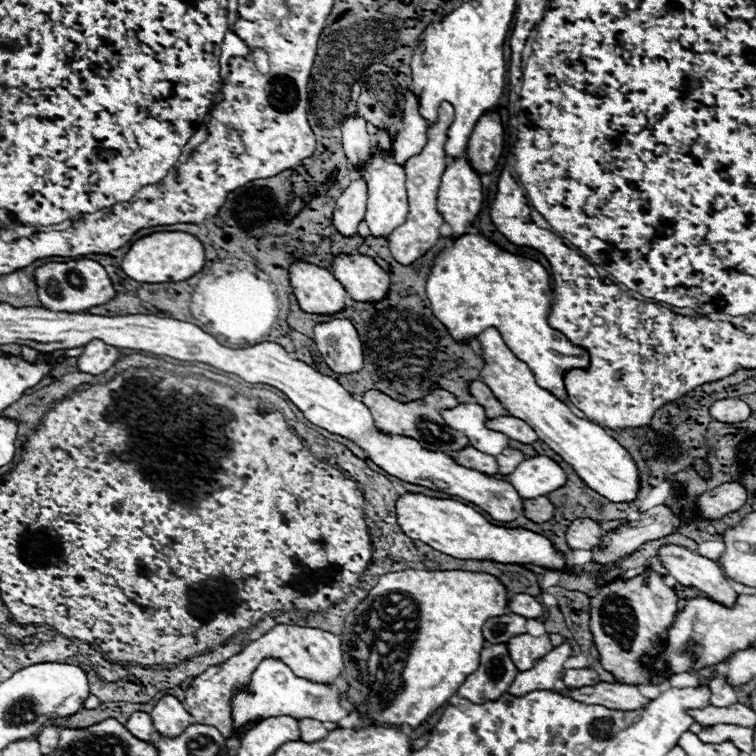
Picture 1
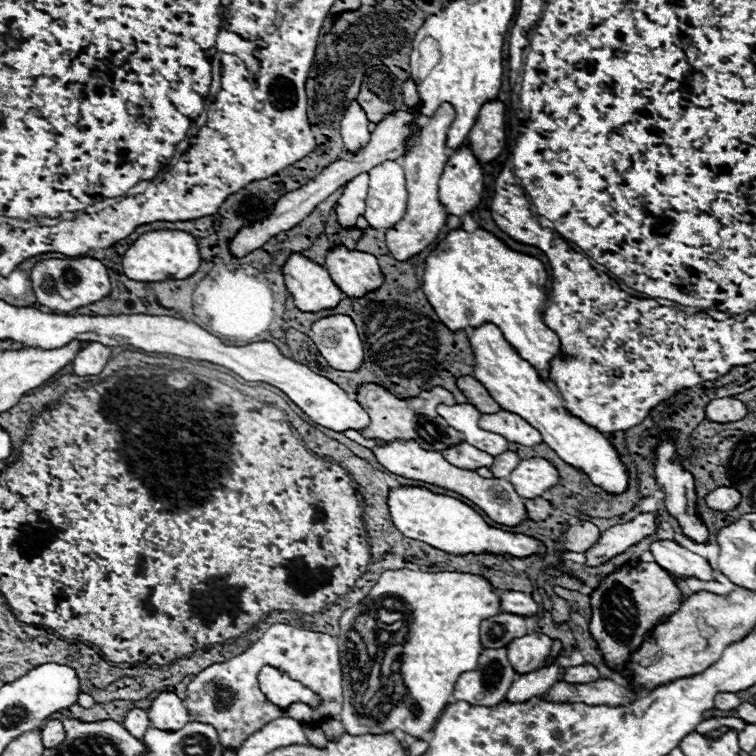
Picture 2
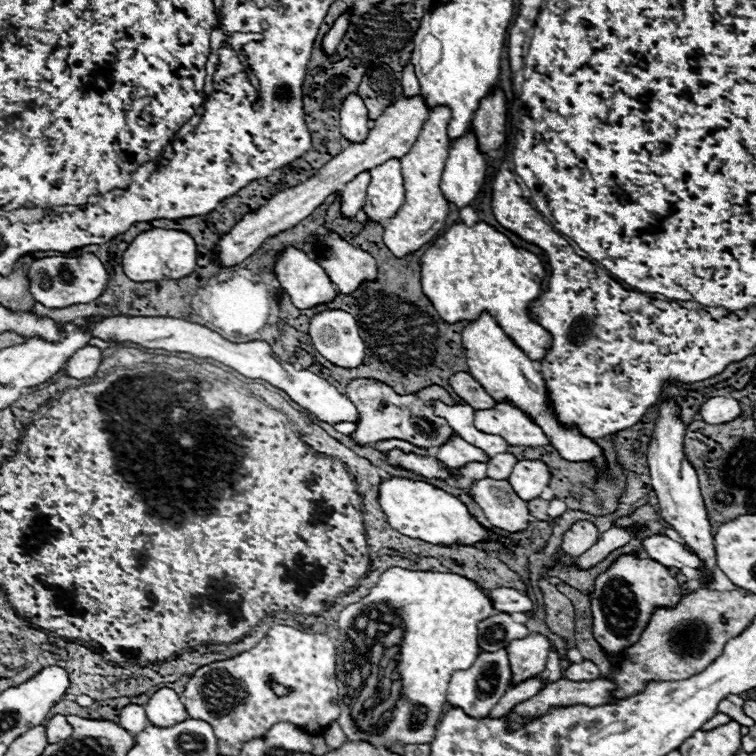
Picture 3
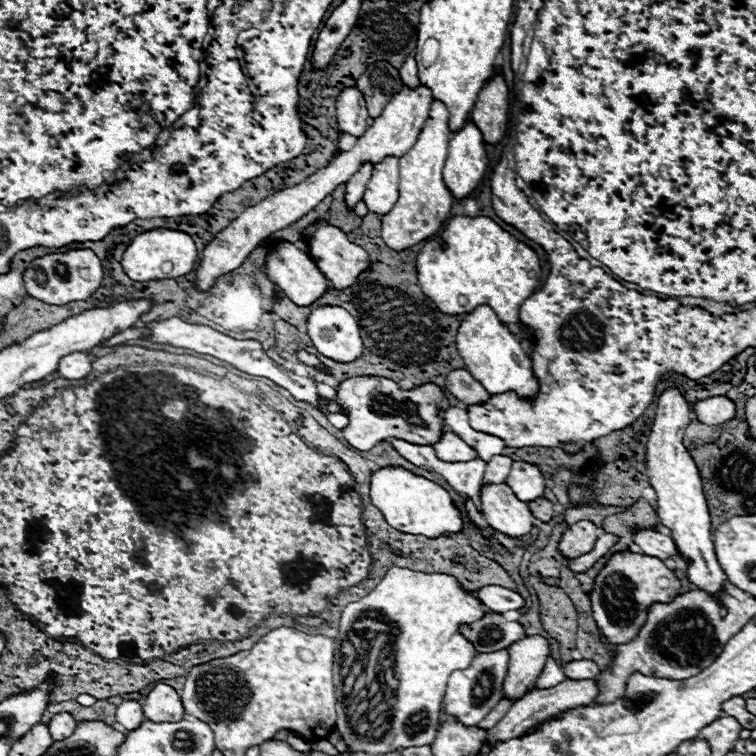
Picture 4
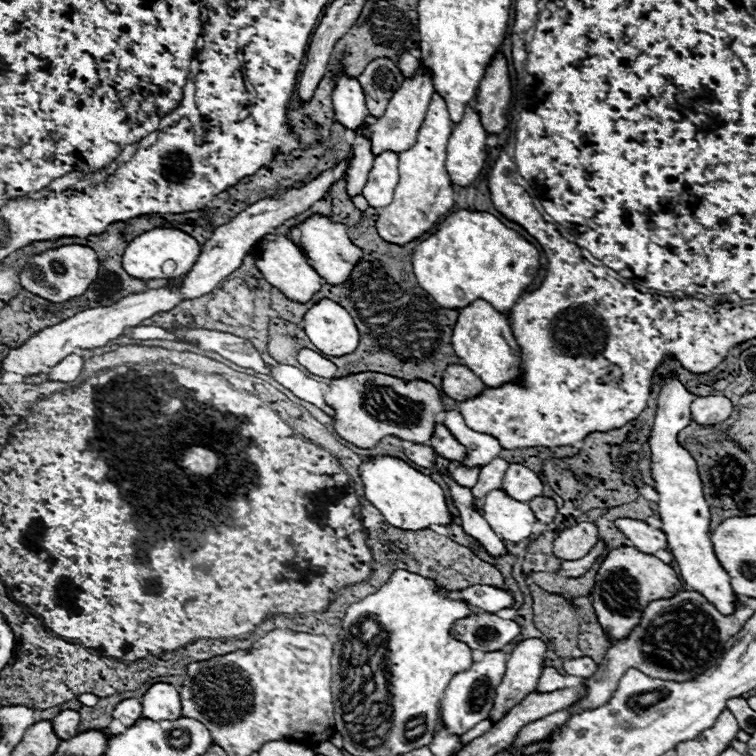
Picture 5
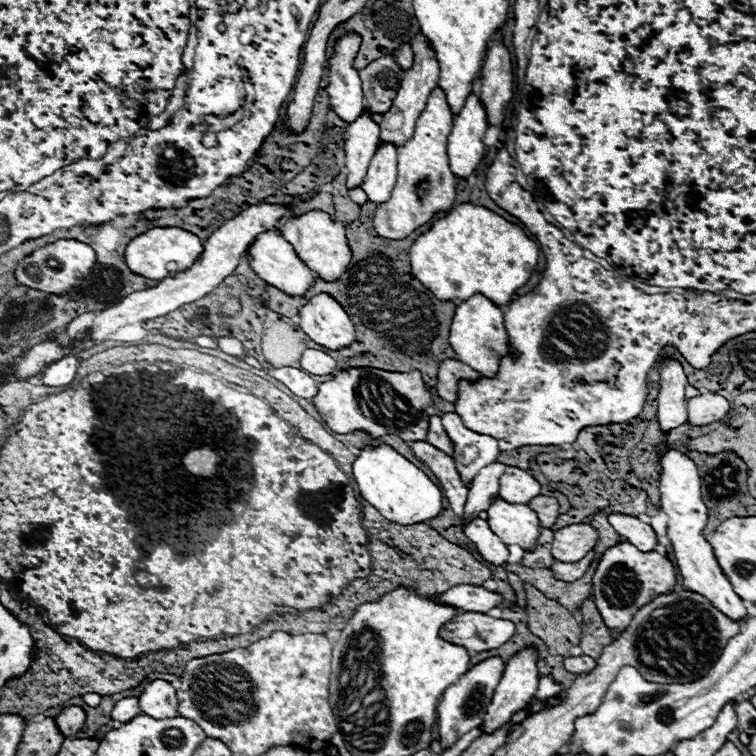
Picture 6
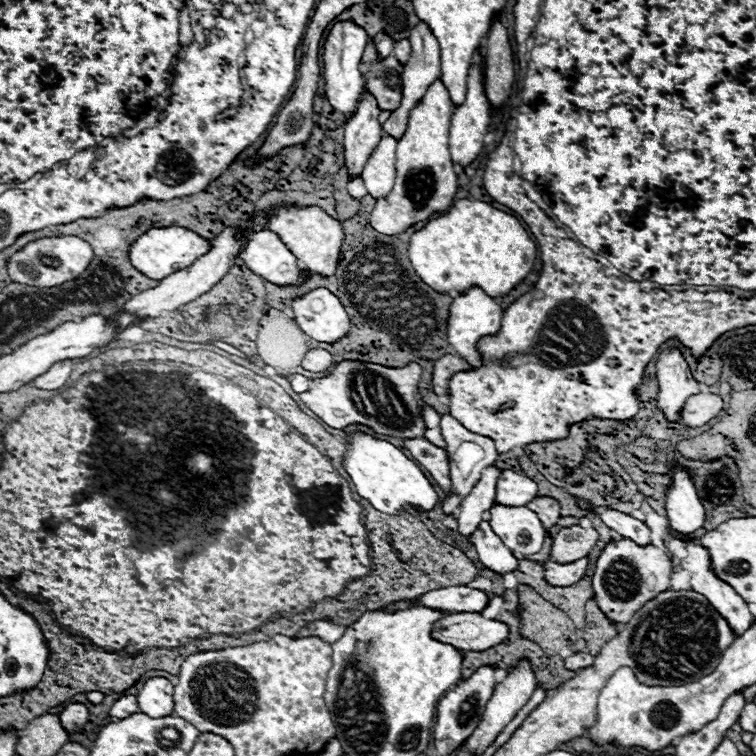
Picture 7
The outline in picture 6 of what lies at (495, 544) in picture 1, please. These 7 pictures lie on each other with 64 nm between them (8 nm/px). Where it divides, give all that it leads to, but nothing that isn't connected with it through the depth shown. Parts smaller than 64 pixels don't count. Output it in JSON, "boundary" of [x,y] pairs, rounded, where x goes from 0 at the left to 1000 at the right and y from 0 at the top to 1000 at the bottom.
{"boundary":[[[484,587],[481,593],[476,593],[471,608],[466,611],[466,630],[474,640],[476,656],[519,690],[561,690],[579,683],[579,677],[585,675],[585,648],[556,619],[550,619],[513,587]]]}

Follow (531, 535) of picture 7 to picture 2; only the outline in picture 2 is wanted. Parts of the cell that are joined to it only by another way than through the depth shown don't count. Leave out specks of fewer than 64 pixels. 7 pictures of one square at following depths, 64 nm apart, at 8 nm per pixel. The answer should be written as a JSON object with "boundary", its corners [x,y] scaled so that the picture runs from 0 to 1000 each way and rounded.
{"boundary":[[[521,582],[513,590],[495,593],[495,601],[497,601],[500,611],[511,622],[516,622],[521,627],[529,627],[529,630],[545,632],[545,635],[556,635],[556,638],[563,638],[563,640],[577,640],[577,643],[601,648],[601,651],[622,659],[656,693],[664,693],[664,696],[685,696],[698,683],[696,680],[696,669],[693,669],[693,659],[683,653],[683,648],[677,646],[677,640],[672,635],[667,635],[667,632],[638,632],[638,630],[632,630],[624,622],[603,619],[595,611],[590,611],[582,598],[563,598],[550,585],[542,585],[542,582],[537,582],[537,585]]]}

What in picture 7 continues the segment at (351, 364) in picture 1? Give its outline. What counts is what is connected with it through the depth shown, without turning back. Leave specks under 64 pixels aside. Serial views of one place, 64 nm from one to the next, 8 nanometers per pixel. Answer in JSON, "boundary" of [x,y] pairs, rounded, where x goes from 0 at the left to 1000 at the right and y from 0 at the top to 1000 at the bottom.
{"boundary":[[[415,381],[386,397],[394,431],[421,452],[444,452],[463,437],[463,421],[450,397],[434,381]]]}

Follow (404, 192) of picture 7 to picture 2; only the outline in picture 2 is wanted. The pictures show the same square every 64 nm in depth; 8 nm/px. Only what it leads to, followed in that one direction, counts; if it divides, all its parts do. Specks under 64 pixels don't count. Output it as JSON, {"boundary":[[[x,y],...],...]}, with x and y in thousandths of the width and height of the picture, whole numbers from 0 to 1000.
{"boundary":[[[585,138],[574,153],[566,156],[566,161],[558,167],[553,190],[542,196],[542,201],[532,209],[534,230],[537,230],[537,251],[540,251],[540,272],[534,288],[519,299],[519,304],[511,304],[511,325],[516,336],[524,344],[540,344],[556,331],[561,331],[566,323],[571,323],[579,315],[579,307],[590,296],[590,275],[582,267],[579,259],[579,238],[585,233],[585,225],[593,214],[593,198],[590,198],[590,175],[601,159],[601,143],[595,138]]]}

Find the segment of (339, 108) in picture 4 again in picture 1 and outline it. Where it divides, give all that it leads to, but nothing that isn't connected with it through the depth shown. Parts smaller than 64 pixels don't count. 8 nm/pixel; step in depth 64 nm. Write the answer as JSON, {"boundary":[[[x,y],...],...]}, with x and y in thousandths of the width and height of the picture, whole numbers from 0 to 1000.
{"boundary":[[[471,151],[458,156],[458,161],[452,164],[452,193],[455,193],[455,204],[458,212],[468,220],[468,217],[479,217],[487,204],[489,204],[489,177],[484,175],[484,159]]]}

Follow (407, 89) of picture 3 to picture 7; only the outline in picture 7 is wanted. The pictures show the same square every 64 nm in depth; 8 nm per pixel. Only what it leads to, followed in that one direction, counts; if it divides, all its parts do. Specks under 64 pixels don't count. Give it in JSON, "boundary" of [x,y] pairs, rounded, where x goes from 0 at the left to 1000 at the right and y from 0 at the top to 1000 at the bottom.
{"boundary":[[[534,50],[534,53],[526,53],[524,58],[521,58],[521,66],[519,66],[519,71],[532,82],[532,85],[537,85],[540,82],[540,77],[542,77],[542,56],[540,56],[540,50]]]}

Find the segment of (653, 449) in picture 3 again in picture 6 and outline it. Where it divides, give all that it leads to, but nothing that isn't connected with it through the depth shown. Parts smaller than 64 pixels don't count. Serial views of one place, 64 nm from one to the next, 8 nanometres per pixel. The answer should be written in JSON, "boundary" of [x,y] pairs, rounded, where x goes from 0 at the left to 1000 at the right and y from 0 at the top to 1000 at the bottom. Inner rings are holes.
{"boundary":[[[884,474],[873,489],[873,521],[870,521],[870,558],[876,569],[889,569],[907,561],[910,526],[926,521],[913,505],[894,474]],[[884,595],[873,606],[876,630],[873,630],[873,672],[878,680],[884,680],[884,712],[892,725],[894,746],[899,759],[905,762],[905,772],[913,783],[923,783],[931,791],[942,796],[958,815],[968,820],[987,820],[989,810],[981,796],[981,791],[968,780],[968,772],[955,759],[952,749],[947,746],[947,738],[942,733],[942,722],[934,717],[934,712],[926,706],[934,698],[937,690],[937,672],[929,664],[926,653],[926,630],[921,622],[921,614],[907,606],[902,598]]]}

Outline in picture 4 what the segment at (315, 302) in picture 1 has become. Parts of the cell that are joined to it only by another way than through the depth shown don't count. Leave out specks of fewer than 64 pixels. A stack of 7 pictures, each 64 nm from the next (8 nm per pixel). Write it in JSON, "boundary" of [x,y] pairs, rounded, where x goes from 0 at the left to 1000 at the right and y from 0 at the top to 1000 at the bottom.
{"boundary":[[[365,320],[352,341],[352,365],[394,405],[410,405],[434,384],[415,344],[384,320]]]}

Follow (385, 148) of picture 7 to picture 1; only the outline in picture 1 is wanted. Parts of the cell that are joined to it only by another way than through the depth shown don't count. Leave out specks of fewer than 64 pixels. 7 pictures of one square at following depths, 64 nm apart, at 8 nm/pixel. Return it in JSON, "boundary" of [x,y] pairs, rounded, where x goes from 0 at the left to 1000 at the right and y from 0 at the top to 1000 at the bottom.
{"boundary":[[[505,214],[497,222],[489,222],[484,230],[487,238],[487,267],[484,267],[484,296],[495,312],[513,312],[524,299],[537,294],[540,286],[540,259],[534,246],[534,222],[524,214]]]}

